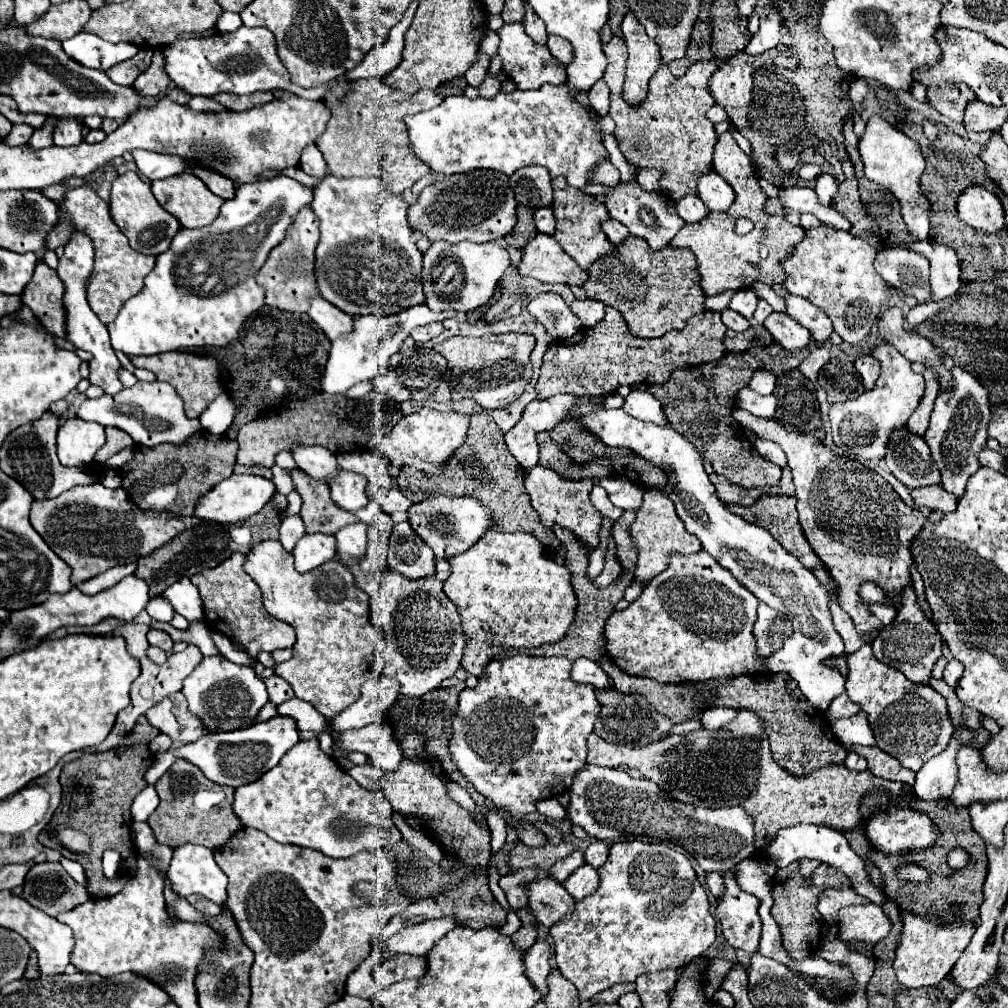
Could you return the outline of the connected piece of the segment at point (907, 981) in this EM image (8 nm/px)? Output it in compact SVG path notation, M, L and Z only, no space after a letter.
M959 905L951 907L951 913L945 919L945 923L929 921L911 911L901 911L901 919L903 919L903 933L901 933L899 945L895 949L893 971L897 975L897 981L907 989L937 985L953 969L955 961L967 949L967 945L975 933L973 921L965 921L963 913L959 911Z

